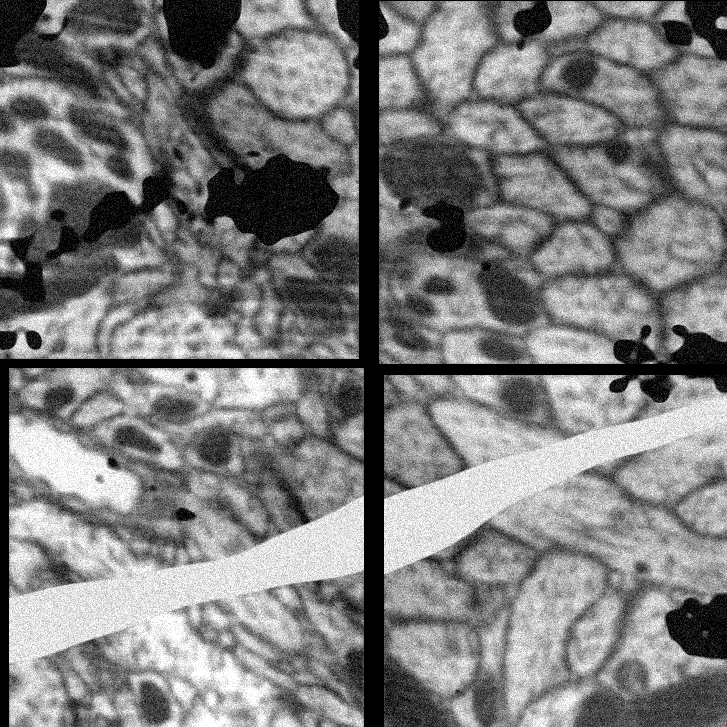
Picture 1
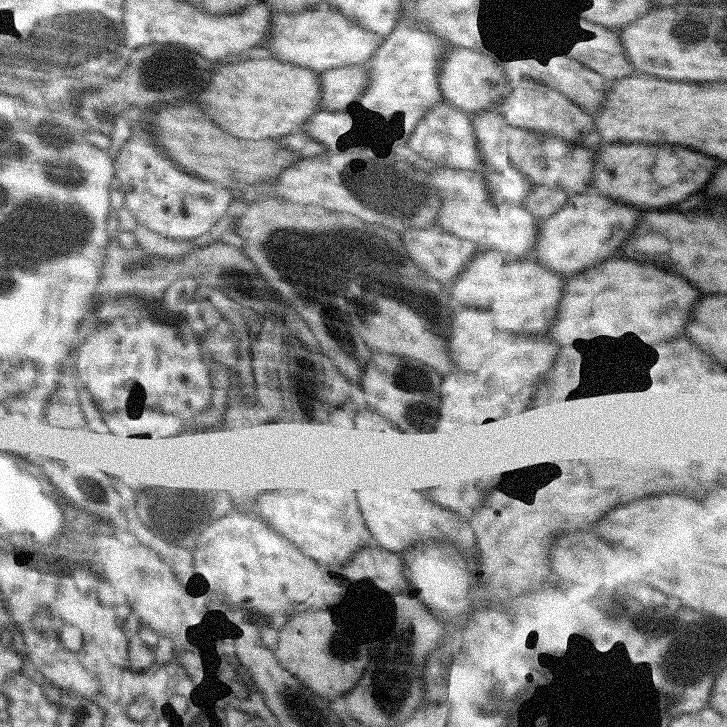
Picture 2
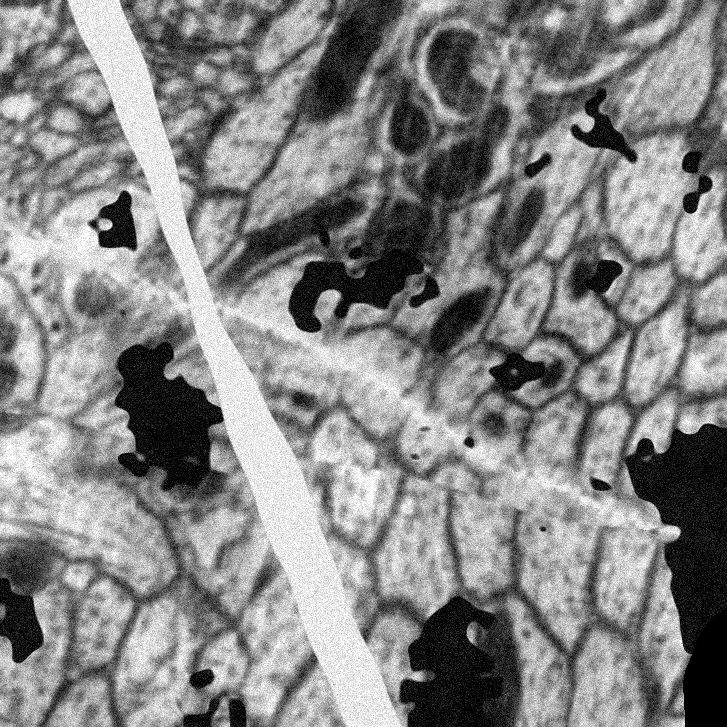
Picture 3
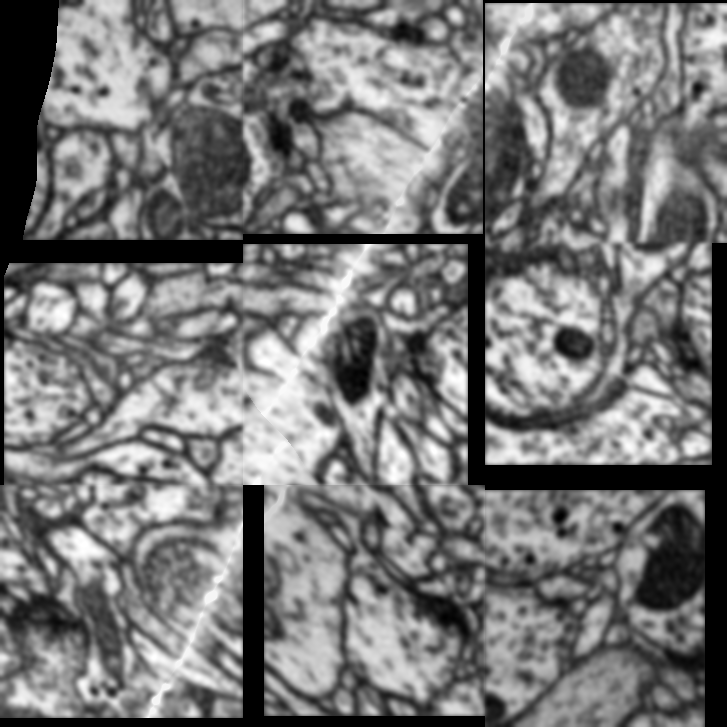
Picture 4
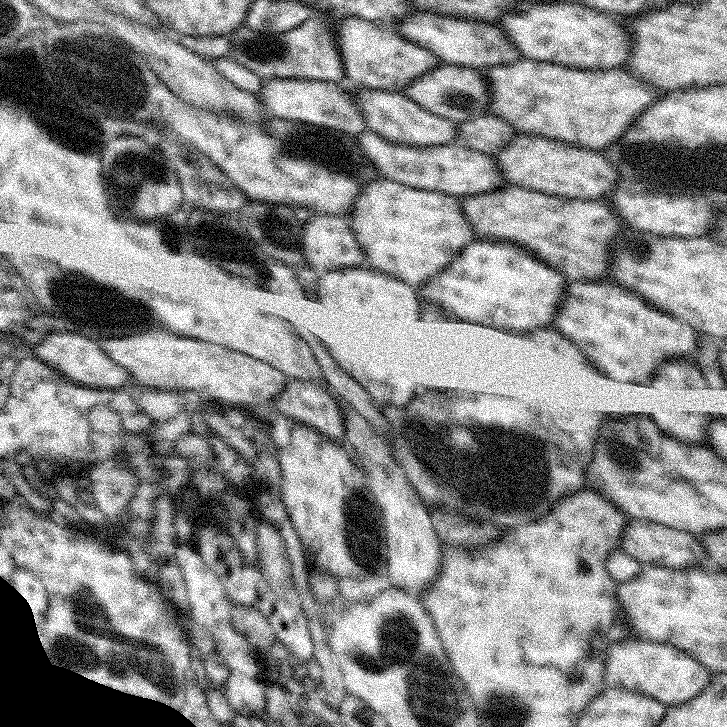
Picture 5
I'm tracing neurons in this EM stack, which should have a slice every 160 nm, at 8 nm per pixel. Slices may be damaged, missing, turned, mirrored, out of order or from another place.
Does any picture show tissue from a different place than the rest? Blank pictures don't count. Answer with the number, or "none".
4

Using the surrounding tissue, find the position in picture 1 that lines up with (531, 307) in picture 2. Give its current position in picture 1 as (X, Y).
(597, 317)

